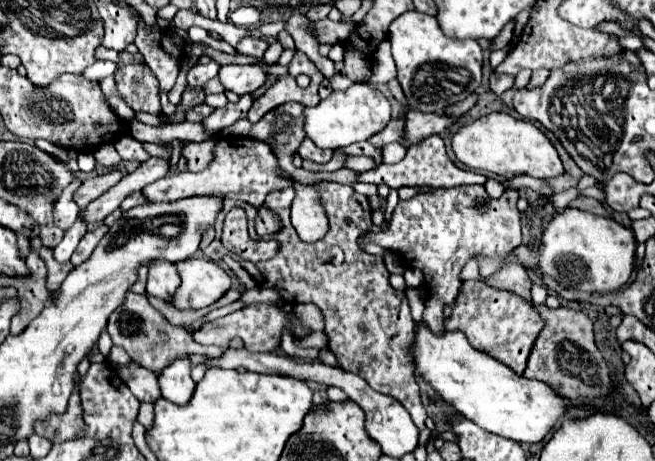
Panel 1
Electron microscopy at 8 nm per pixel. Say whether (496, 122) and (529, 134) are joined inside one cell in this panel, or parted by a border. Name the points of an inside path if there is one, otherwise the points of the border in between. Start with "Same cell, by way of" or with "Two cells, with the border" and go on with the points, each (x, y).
Same cell, by way of (513, 129)

